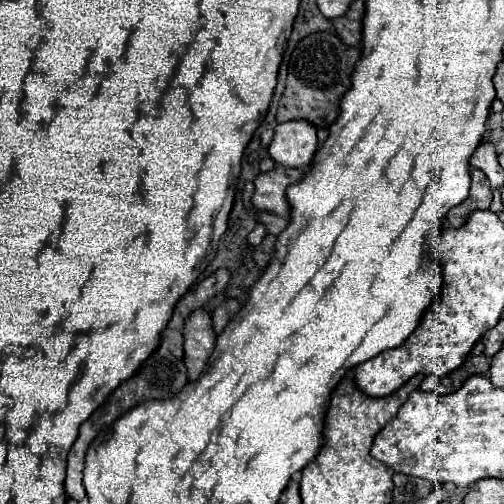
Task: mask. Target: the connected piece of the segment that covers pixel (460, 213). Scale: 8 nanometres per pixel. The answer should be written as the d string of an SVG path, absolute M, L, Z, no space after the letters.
M472 168L470 170L470 176L472 176L472 186L470 186L470 196L460 204L460 206L454 206L450 212L448 212L448 222L452 228L458 228L462 226L468 218L470 212L474 210L482 210L482 208L490 208L490 202L492 202L492 190L490 190L490 184L488 184L488 178L484 176L484 172Z

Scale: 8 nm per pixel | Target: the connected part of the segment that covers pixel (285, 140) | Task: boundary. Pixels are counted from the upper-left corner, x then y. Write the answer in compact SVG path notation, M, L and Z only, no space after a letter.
M290 120L276 126L274 140L268 148L276 164L284 168L308 168L318 150L316 126L306 120Z

